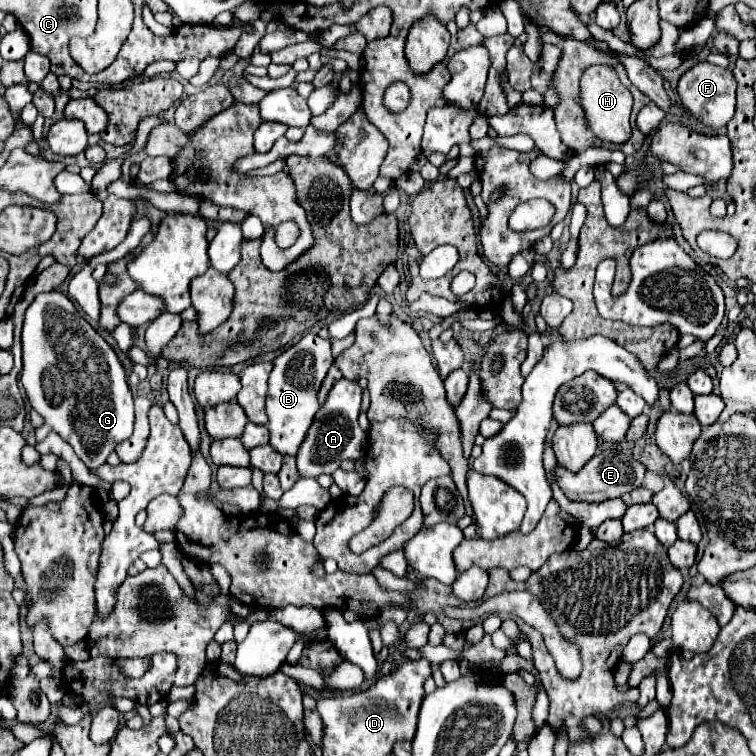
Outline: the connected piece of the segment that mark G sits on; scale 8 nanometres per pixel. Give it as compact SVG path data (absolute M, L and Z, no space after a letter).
M58 289L36 295L36 299L26 309L22 347L24 347L24 355L22 355L24 369L20 381L26 389L26 397L30 405L44 417L44 421L66 443L72 445L74 453L86 463L90 471L102 467L108 455L116 449L116 445L122 443L132 433L132 423L134 423L132 393L128 389L126 373L116 353L92 329L92 325L76 311L72 301Z

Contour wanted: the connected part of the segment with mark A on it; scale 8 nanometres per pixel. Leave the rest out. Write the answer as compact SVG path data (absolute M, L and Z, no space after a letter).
M340 379L334 383L326 403L320 407L308 429L308 437L304 437L304 445L300 445L300 453L296 455L296 469L300 477L316 479L320 475L332 475L344 459L356 461L364 455L368 439L358 425L360 401L362 401L362 387L356 381Z

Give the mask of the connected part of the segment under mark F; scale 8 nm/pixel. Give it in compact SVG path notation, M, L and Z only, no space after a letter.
M708 61L696 63L678 81L678 95L680 95L682 105L696 119L700 119L704 125L710 125L714 129L724 127L732 119L734 105L736 105L736 95L734 93L736 93L736 79L734 79L732 71L730 69L724 69L724 67L710 65Z

